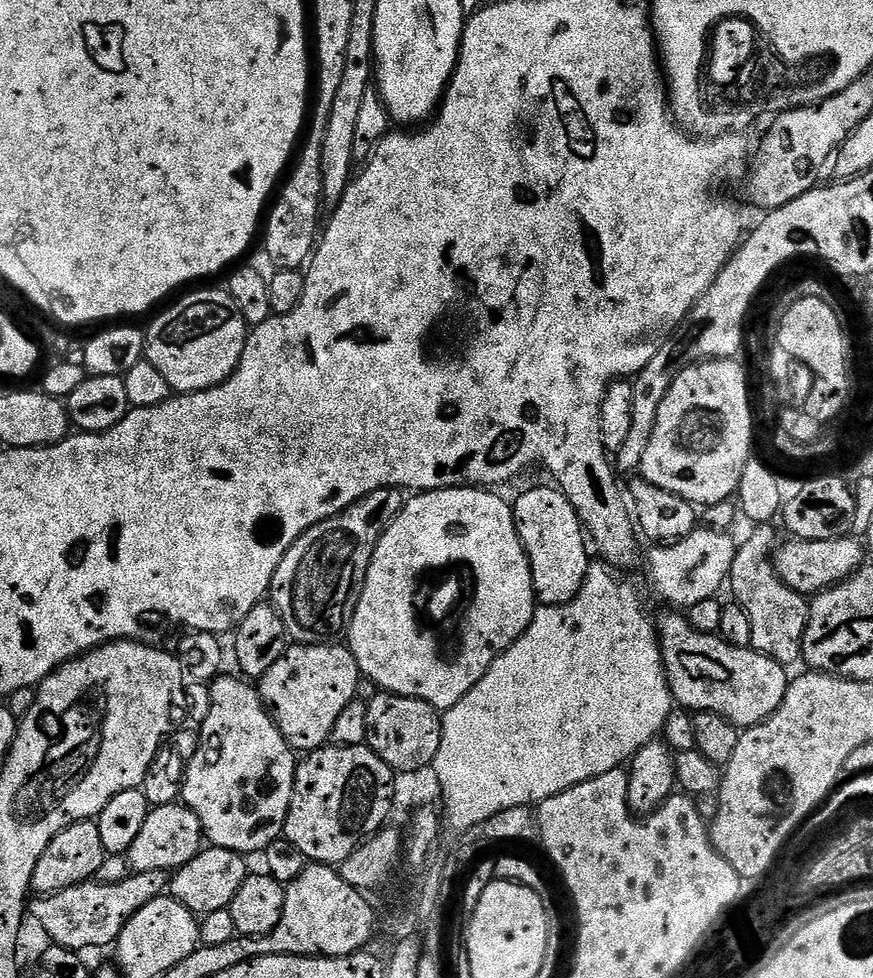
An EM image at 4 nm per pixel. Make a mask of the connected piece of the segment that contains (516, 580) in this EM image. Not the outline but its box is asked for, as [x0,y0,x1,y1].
[346,486,538,710]

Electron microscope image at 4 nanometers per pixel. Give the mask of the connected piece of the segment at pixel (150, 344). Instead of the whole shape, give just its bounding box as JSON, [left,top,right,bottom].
[144,288,250,393]

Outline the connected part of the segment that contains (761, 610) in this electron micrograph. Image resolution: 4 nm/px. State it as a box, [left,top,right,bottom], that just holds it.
[730,524,810,666]

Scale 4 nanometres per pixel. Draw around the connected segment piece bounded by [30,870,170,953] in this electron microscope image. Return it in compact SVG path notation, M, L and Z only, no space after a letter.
M150 870L149 872L132 872L124 880L113 884L101 884L89 882L70 886L70 890L62 890L53 896L36 896L30 904L30 916L40 923L40 928L49 936L51 943L58 948L69 948L71 952L83 953L84 948L104 948L115 945L116 939L122 934L126 922L142 910L150 902L154 902L160 896L168 892L169 873L162 870Z

